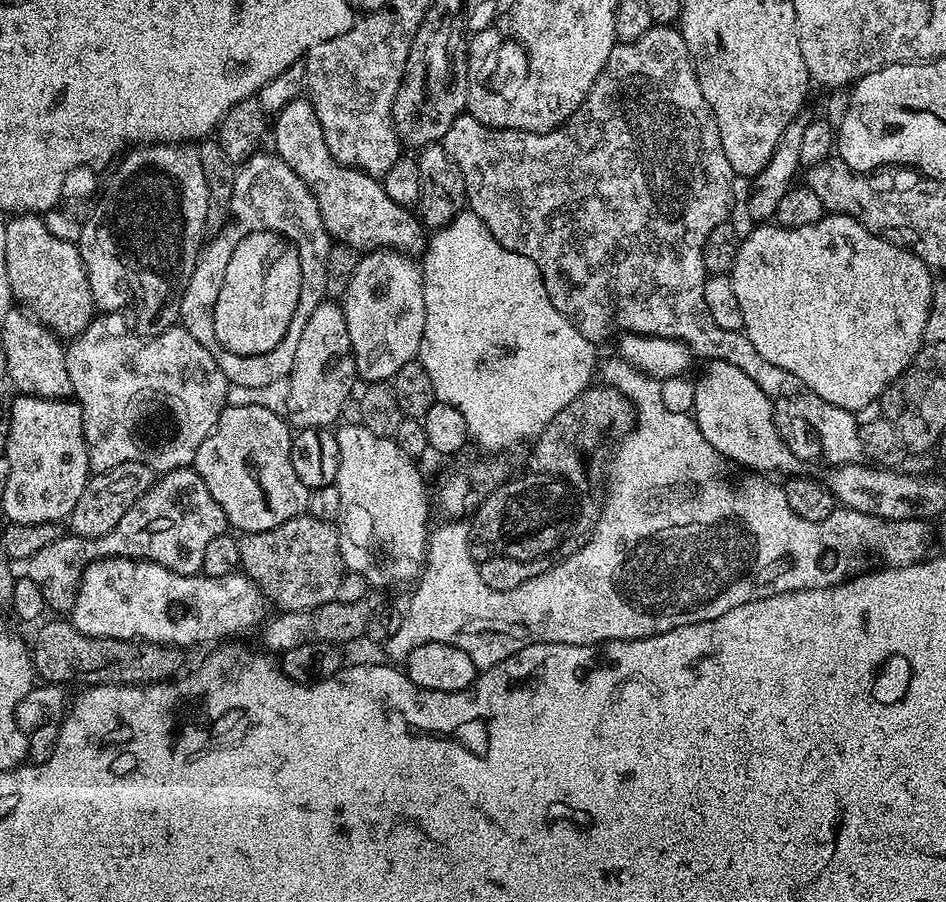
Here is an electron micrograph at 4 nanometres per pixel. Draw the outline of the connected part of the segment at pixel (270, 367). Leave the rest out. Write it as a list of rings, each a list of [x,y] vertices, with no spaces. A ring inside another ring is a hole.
[[[257,154],[251,156],[249,160],[243,161],[241,168],[244,169],[238,174],[235,173],[234,176],[232,198],[248,198],[248,196],[254,198],[254,194],[256,194],[256,198],[258,196],[262,196],[262,198],[278,196],[278,200],[288,198],[294,202],[294,208],[300,214],[300,222],[302,222],[300,226],[306,228],[306,232],[310,236],[308,240],[312,244],[314,258],[304,260],[302,265],[302,298],[298,298],[298,311],[294,314],[294,322],[290,322],[288,336],[282,338],[282,342],[278,342],[278,346],[274,350],[270,350],[266,354],[246,356],[243,359],[238,354],[230,354],[230,350],[223,348],[214,338],[214,302],[218,302],[218,290],[222,290],[226,262],[230,262],[230,254],[234,250],[234,246],[238,246],[238,242],[247,240],[253,228],[260,228],[260,224],[268,224],[268,220],[272,220],[272,216],[268,216],[268,212],[248,212],[248,216],[240,216],[240,212],[230,212],[230,219],[227,221],[229,224],[225,226],[224,232],[218,233],[212,241],[209,239],[201,247],[200,255],[196,257],[196,265],[192,267],[192,273],[182,285],[182,291],[178,297],[178,320],[180,316],[179,323],[190,334],[190,338],[202,342],[202,346],[206,346],[206,350],[210,350],[214,362],[218,362],[218,366],[224,369],[229,385],[260,387],[279,384],[292,372],[294,354],[298,350],[296,340],[302,338],[306,318],[310,318],[310,314],[314,314],[314,310],[326,296],[324,283],[326,282],[326,254],[330,247],[330,237],[322,222],[314,194],[305,186],[302,178],[298,178],[294,174],[294,170],[290,170],[290,166],[286,166],[286,162],[282,162],[279,156]]]

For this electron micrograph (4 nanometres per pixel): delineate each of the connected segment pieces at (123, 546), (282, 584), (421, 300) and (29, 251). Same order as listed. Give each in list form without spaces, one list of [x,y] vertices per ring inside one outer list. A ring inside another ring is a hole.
[[[195,467],[175,468],[173,472],[165,472],[159,477],[158,487],[154,486],[126,514],[122,514],[122,522],[114,526],[112,532],[101,534],[98,538],[82,538],[71,534],[61,535],[60,539],[50,542],[43,550],[38,550],[26,561],[26,574],[42,590],[42,598],[49,609],[67,609],[76,601],[76,592],[80,588],[80,579],[84,571],[96,560],[106,556],[130,556],[134,560],[149,560],[155,564],[166,566],[183,576],[194,576],[200,572],[202,557],[206,546],[212,539],[225,535],[229,527],[228,520],[222,514],[222,506],[214,502],[214,494],[206,490],[206,482],[196,473]]]
[[[305,514],[282,522],[282,526],[274,530],[241,535],[239,541],[240,568],[260,587],[261,594],[273,609],[301,612],[336,599],[346,569],[335,523]]]
[[[377,250],[361,255],[356,262],[354,270],[354,278],[350,278],[350,282],[346,286],[342,297],[342,307],[344,317],[346,318],[346,331],[350,334],[350,346],[354,354],[354,362],[356,363],[356,374],[361,381],[364,382],[388,382],[393,376],[398,374],[398,370],[402,370],[402,366],[413,363],[419,357],[420,343],[422,342],[422,334],[426,326],[426,298],[424,297],[424,278],[419,267],[416,268],[411,259],[405,256],[403,252],[394,252],[391,250]]]
[[[16,214],[8,220],[6,274],[10,278],[13,297],[19,303],[21,300],[24,303],[21,305],[55,336],[75,338],[94,318],[90,282],[86,278],[79,247],[62,242],[62,238],[54,238],[39,215]]]

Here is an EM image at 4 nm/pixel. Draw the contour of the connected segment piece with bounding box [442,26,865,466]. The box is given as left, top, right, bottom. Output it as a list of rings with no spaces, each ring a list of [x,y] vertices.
[[[653,26],[649,28],[646,34],[642,34],[636,40],[627,42],[618,42],[610,50],[610,58],[606,62],[606,66],[602,70],[602,74],[598,74],[598,78],[594,82],[594,86],[590,86],[590,94],[586,94],[586,98],[582,102],[582,106],[578,106],[578,110],[572,115],[565,124],[561,124],[559,128],[552,128],[548,132],[520,132],[516,128],[491,128],[488,124],[478,122],[471,114],[461,114],[450,126],[450,130],[446,130],[442,141],[444,149],[450,154],[450,158],[454,158],[454,162],[458,166],[458,170],[462,170],[462,178],[464,179],[464,195],[466,197],[467,207],[478,218],[482,218],[482,222],[490,230],[490,234],[494,234],[494,238],[502,246],[506,246],[506,250],[517,252],[526,257],[530,262],[534,262],[534,266],[538,266],[538,270],[542,274],[542,282],[546,286],[546,294],[550,298],[550,302],[565,316],[576,329],[581,332],[585,338],[593,342],[601,342],[607,338],[611,332],[620,334],[631,334],[634,336],[657,336],[658,338],[670,338],[682,342],[690,351],[693,357],[704,359],[704,362],[713,360],[721,360],[722,362],[730,362],[730,366],[738,366],[738,370],[742,370],[742,374],[746,374],[746,378],[751,378],[753,382],[760,387],[763,392],[770,398],[779,398],[781,400],[790,400],[796,406],[796,413],[802,418],[806,418],[806,422],[810,422],[810,426],[818,434],[820,439],[820,451],[823,459],[829,465],[837,464],[858,464],[865,459],[864,447],[862,446],[862,438],[860,437],[860,424],[857,417],[851,412],[847,412],[845,408],[834,406],[830,402],[826,402],[822,398],[818,398],[818,394],[814,394],[814,390],[810,390],[798,378],[794,378],[794,374],[790,374],[786,370],[782,370],[782,366],[774,366],[774,362],[766,362],[766,358],[762,358],[762,354],[758,354],[758,350],[754,350],[754,346],[743,331],[735,332],[734,330],[722,330],[722,326],[718,326],[718,322],[714,322],[714,318],[710,318],[710,310],[706,310],[706,298],[704,297],[704,282],[706,273],[704,263],[702,262],[702,246],[706,246],[706,234],[710,234],[710,230],[714,230],[714,226],[725,223],[729,219],[728,207],[732,204],[732,180],[734,181],[734,173],[730,162],[726,162],[726,150],[722,150],[722,138],[718,134],[718,126],[716,120],[712,116],[710,106],[706,102],[706,98],[702,98],[702,86],[698,86],[698,78],[696,77],[696,69],[692,66],[692,57],[688,54],[688,48],[684,45],[684,39],[680,33],[679,27],[676,26]]]

